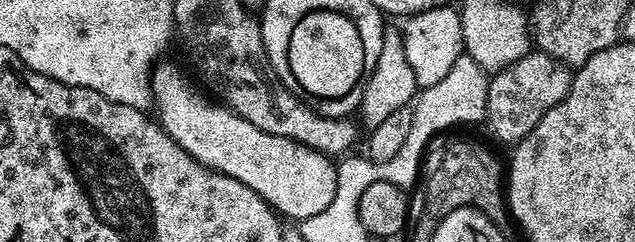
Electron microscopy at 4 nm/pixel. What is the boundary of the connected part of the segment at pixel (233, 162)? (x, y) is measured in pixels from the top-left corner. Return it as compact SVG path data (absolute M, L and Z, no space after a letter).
M167 59L160 60L151 71L151 96L154 108L159 108L159 124L189 156L196 157L208 169L216 169L219 173L245 183L245 187L257 191L257 195L261 195L276 214L284 218L295 217L296 222L301 222L309 215L317 215L329 207L333 191L337 191L337 175L336 162L326 153L318 153L316 149L305 147L288 137L269 135L222 104L207 105L206 99L189 82L183 81L182 71L177 66L170 65Z

